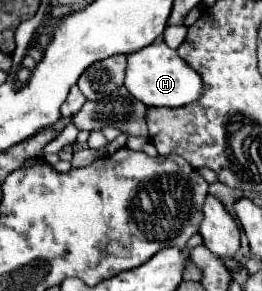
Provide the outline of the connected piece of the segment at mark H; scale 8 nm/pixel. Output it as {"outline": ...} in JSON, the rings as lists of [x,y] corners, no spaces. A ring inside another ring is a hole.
{"outline":[[[162,38],[152,42],[152,46],[146,46],[144,50],[138,50],[136,54],[128,56],[128,66],[126,66],[126,82],[124,86],[128,92],[144,102],[146,106],[166,106],[166,108],[180,108],[186,104],[196,102],[200,98],[204,82],[188,62],[184,62],[176,50],[168,48]]]}

